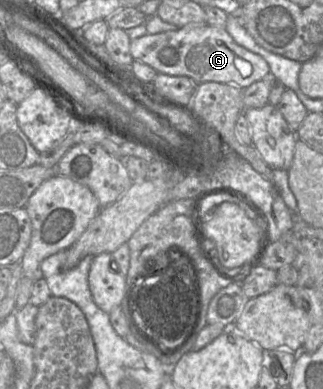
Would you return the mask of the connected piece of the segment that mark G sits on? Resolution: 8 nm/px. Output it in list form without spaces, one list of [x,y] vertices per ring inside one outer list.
[[[185,25],[176,31],[145,34],[131,40],[131,55],[134,60],[153,67],[159,73],[187,76],[198,84],[219,82],[246,88],[270,75],[268,63],[258,54],[237,44],[225,28],[204,25]]]

